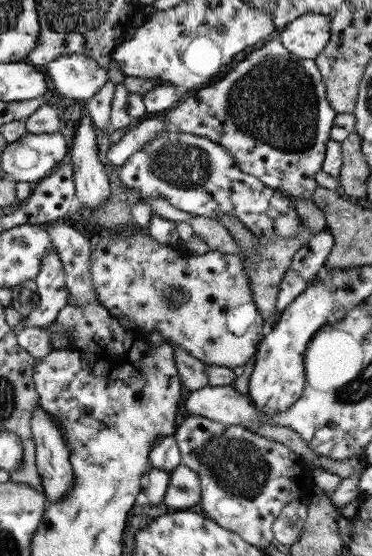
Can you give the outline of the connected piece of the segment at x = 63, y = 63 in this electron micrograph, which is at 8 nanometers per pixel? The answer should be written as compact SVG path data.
M66 54L65 56L58 56L58 59L52 60L46 64L44 71L48 77L54 81L56 91L72 100L89 101L90 98L108 81L108 68L102 69L98 65L98 61L93 58L86 57L86 55Z

